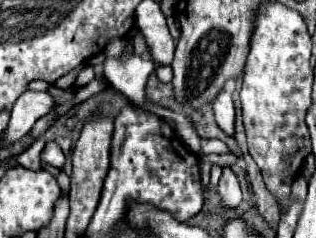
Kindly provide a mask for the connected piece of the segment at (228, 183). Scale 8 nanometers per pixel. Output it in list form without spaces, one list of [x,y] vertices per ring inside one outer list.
[[[223,166],[223,174],[221,174],[217,190],[219,190],[225,206],[231,206],[231,208],[239,206],[239,202],[241,202],[241,188],[239,188],[239,180],[237,180],[235,172],[229,166]]]

